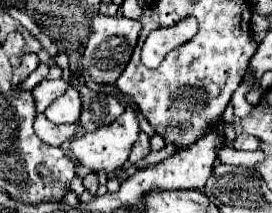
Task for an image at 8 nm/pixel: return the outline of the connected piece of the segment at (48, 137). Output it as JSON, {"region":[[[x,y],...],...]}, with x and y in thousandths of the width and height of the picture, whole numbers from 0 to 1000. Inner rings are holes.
{"region":[[[140,531],[132,577],[125,577],[125,615],[140,624],[140,643],[147,643],[162,671],[235,681],[243,662],[257,662],[257,653],[279,643],[287,596],[279,596],[279,587],[206,587],[206,577],[176,568],[154,531]]]}

